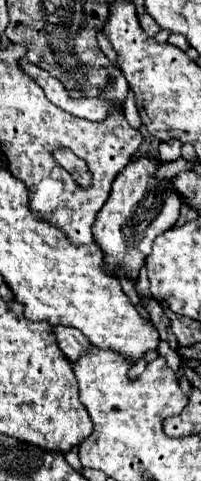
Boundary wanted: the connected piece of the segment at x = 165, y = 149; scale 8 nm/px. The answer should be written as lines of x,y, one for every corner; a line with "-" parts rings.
178,140
162,142
162,144
160,144
160,160
162,160
162,162
168,162
168,160
180,158
180,148
182,148
182,144
180,144

